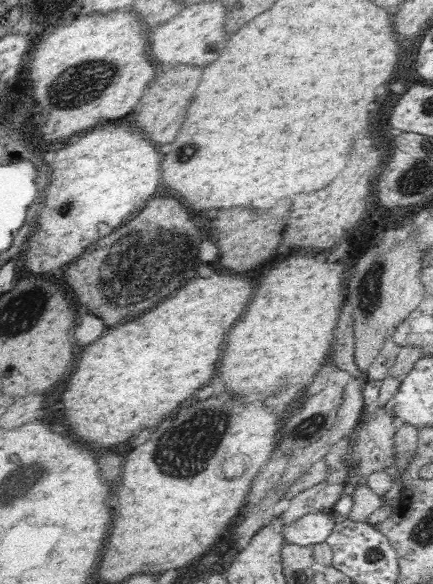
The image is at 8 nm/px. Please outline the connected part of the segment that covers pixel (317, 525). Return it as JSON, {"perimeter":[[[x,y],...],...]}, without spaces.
{"perimeter":[[[334,509],[314,511],[302,516],[283,531],[285,542],[300,545],[314,545],[327,541],[337,524],[337,512]]]}

